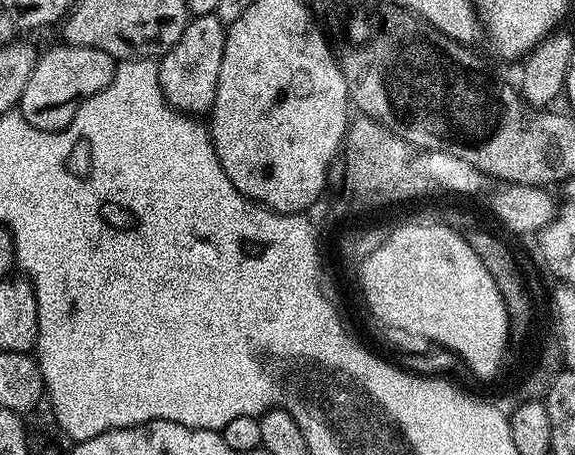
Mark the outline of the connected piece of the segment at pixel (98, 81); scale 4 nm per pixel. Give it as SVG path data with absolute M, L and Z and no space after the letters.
M58 42L55 48L50 48L47 52L43 51L39 55L36 66L32 70L32 78L28 78L28 86L24 90L20 105L23 118L32 126L36 126L36 130L58 132L60 129L66 128L68 122L72 122L76 110L80 110L83 102L92 98L92 94L104 90L104 86L108 86L108 82L112 82L115 67L115 59L102 49Z

